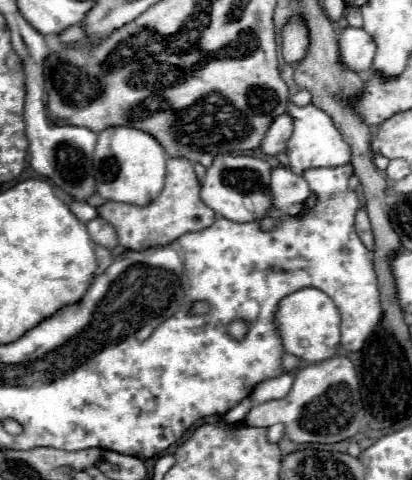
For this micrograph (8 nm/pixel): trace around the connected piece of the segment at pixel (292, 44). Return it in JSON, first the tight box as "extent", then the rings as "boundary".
{"extent":[281,16,307,64],"boundary":[[[295,16],[289,20],[289,24],[285,26],[283,30],[283,48],[281,48],[281,54],[285,58],[285,62],[293,64],[293,62],[299,62],[305,52],[307,52],[307,28],[305,24]]]}

